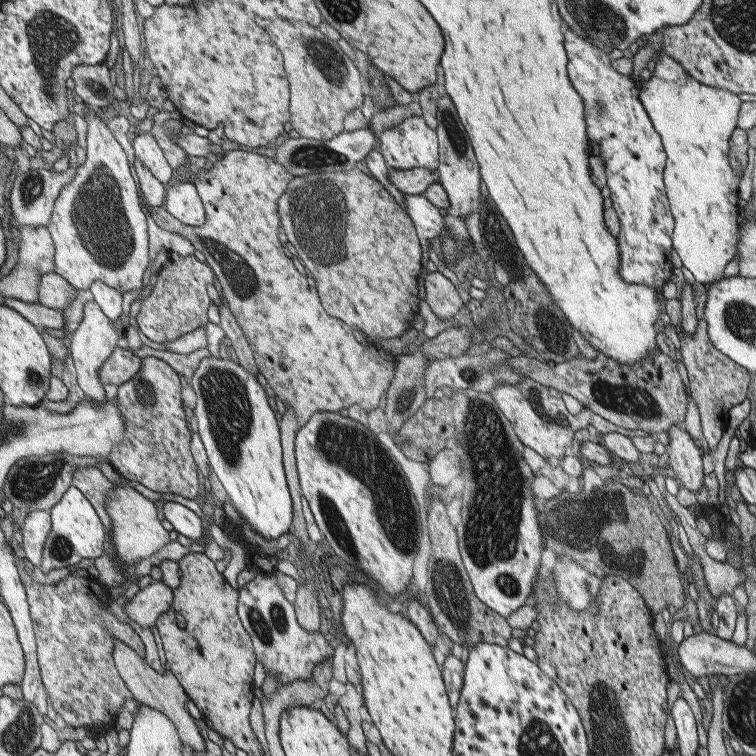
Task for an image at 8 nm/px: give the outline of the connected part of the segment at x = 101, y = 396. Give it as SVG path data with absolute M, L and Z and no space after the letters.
M95 300L86 303L84 308L84 319L79 325L79 328L71 337L72 340L72 355L76 364L78 372L78 381L80 388L85 391L86 398L93 404L107 403L107 396L105 396L105 388L103 388L103 381L100 379L101 367L107 362L110 356L113 356L113 351L119 344L119 338L124 336L124 332L120 335L115 322L109 318L99 303Z

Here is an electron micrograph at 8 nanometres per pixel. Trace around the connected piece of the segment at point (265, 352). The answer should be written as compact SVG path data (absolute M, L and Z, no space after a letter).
M241 147L222 152L221 159L213 162L213 167L201 171L193 181L205 211L205 220L201 226L179 222L162 206L153 206L147 202L144 205L158 227L186 238L194 249L207 258L206 262L212 267L221 286L221 294L252 350L258 373L264 376L283 406L293 408L297 424L303 427L319 411L337 413L352 405L361 406L366 411L375 408L387 386L391 385L393 362L385 360L383 354L377 352L374 343L371 343L369 352L369 348L361 346L353 338L349 326L325 314L325 308L319 304L318 294L311 290L307 278L301 276L293 268L291 260L283 254L281 242L277 240L280 216L277 216L275 202L285 194L289 178L291 175L273 158L244 151Z

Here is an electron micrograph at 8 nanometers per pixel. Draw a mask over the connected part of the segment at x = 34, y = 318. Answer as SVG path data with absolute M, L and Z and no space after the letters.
M4 298L3 304L8 307L13 307L19 314L24 315L36 327L40 328L57 328L64 329L66 318L64 309L57 310L39 303L23 302L18 298Z

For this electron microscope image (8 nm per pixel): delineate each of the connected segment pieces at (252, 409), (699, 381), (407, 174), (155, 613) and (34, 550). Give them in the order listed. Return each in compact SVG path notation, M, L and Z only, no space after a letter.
M219 357L202 358L193 372L190 382L195 392L193 421L197 435L202 440L207 462L215 476L221 482L226 500L243 517L251 530L265 539L276 539L285 534L291 522L291 500L281 466L281 446L279 446L279 428L273 416L273 410L267 404L267 396L253 374L245 372L235 364L234 359Z
M704 319L697 321L696 329L691 334L684 333L680 338L678 352L681 354L681 362L684 364L688 376L689 398L697 406L699 428L702 432L701 441L713 451L726 430L728 409L745 399L749 373L712 346L706 333Z
M388 167L388 179L403 195L422 195L427 187L438 183L438 174L429 168L401 170Z
M157 580L140 589L125 609L141 627L153 628L157 627L161 613L169 610L171 603L172 589Z
M38 507L29 511L26 516L27 521L23 523L21 529L22 548L26 553L26 558L34 566L41 568L47 537L51 534L52 514Z

